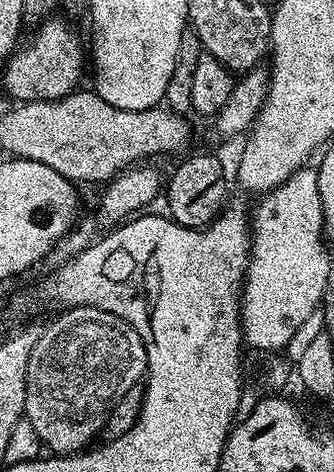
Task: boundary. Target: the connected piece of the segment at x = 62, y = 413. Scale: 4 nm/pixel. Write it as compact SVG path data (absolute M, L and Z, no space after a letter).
M71 307L59 315L62 315L59 319L41 328L36 345L30 350L24 417L32 429L36 429L38 442L43 448L51 447L51 452L60 455L73 455L87 450L95 442L93 439L99 438L117 399L137 383L143 382L146 354L140 333L112 313L95 307Z

